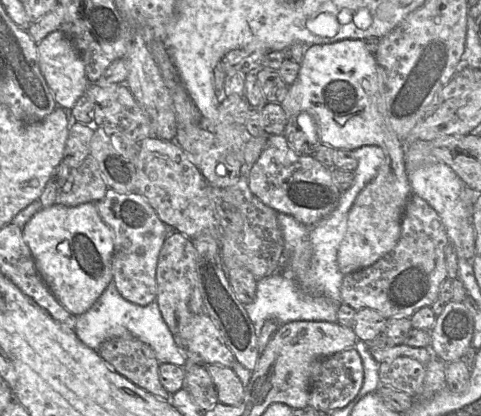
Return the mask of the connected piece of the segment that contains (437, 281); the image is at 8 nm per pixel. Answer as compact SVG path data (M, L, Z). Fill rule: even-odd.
M411 194L401 219L401 234L395 247L371 266L345 275L340 288L340 303L354 310L372 309L384 318L410 318L422 307L430 307L437 299L442 282L447 278L445 247L449 238L438 213L421 197Z

